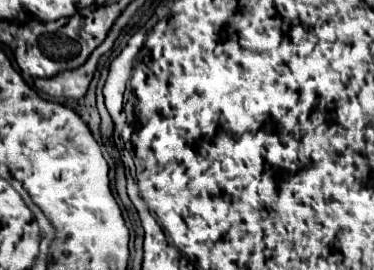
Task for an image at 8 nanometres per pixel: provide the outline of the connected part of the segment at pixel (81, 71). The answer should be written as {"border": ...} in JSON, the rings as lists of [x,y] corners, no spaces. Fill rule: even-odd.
{"border":[[[105,40],[103,46],[95,48],[87,62],[75,70],[65,70],[61,74],[55,74],[53,78],[37,78],[35,88],[51,98],[81,98],[89,88],[97,60],[111,48],[111,44],[113,40]]]}

